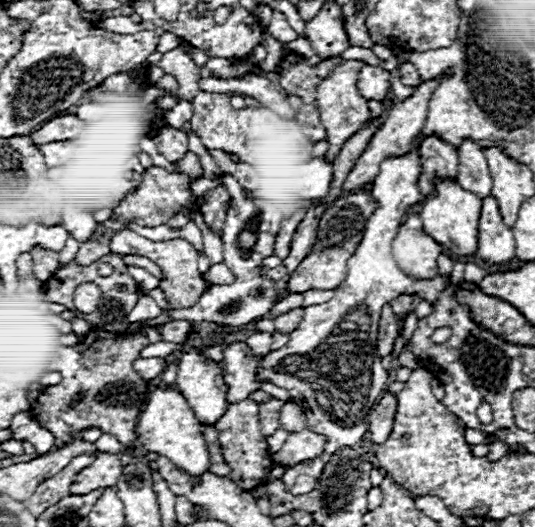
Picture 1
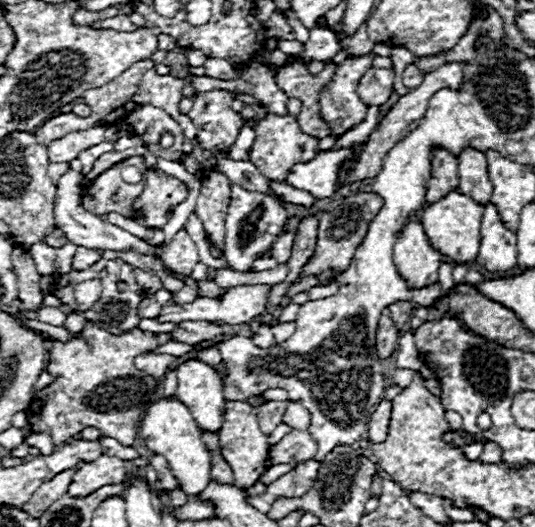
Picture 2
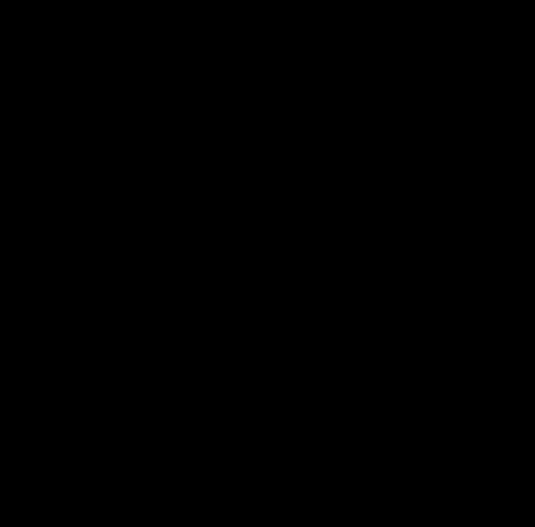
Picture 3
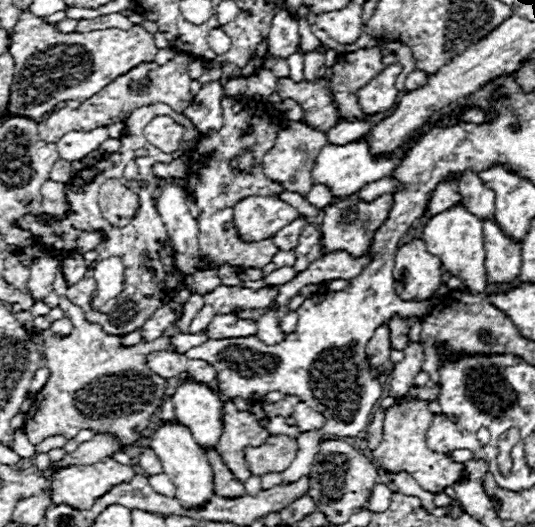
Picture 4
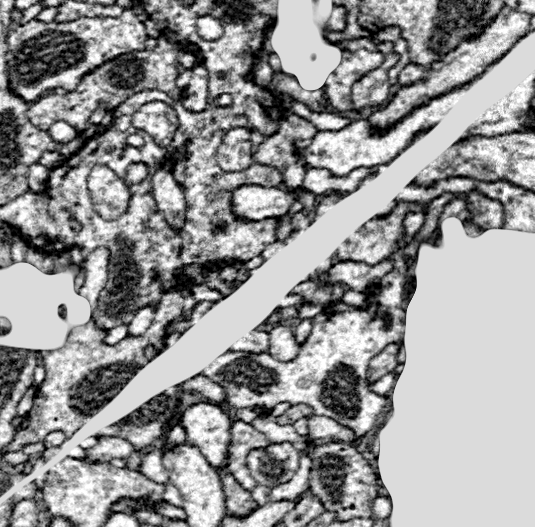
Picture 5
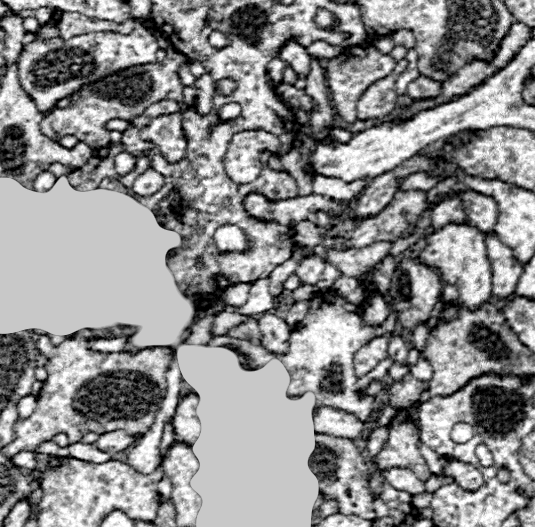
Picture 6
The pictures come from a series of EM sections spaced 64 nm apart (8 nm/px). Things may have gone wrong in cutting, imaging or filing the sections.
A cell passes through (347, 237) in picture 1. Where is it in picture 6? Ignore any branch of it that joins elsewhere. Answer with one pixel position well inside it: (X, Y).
(398, 221)

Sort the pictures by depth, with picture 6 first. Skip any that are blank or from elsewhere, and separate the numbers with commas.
6, 5, 4, 2, 1

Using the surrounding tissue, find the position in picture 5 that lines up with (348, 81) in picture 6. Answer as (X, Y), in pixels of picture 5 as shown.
(341, 73)

